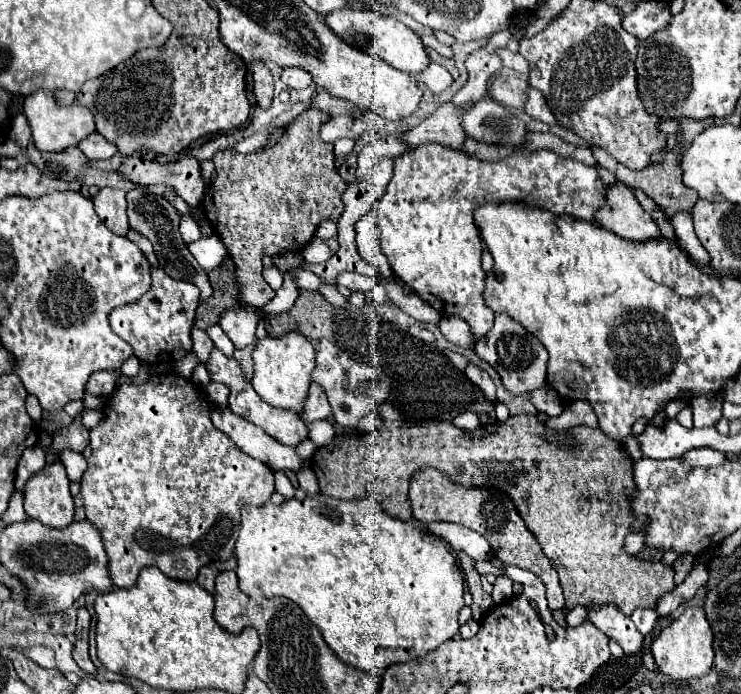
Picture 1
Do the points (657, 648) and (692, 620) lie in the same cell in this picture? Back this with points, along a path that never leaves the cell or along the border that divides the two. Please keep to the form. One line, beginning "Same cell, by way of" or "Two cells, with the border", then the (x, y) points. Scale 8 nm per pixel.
Same cell, by way of (677, 640)

